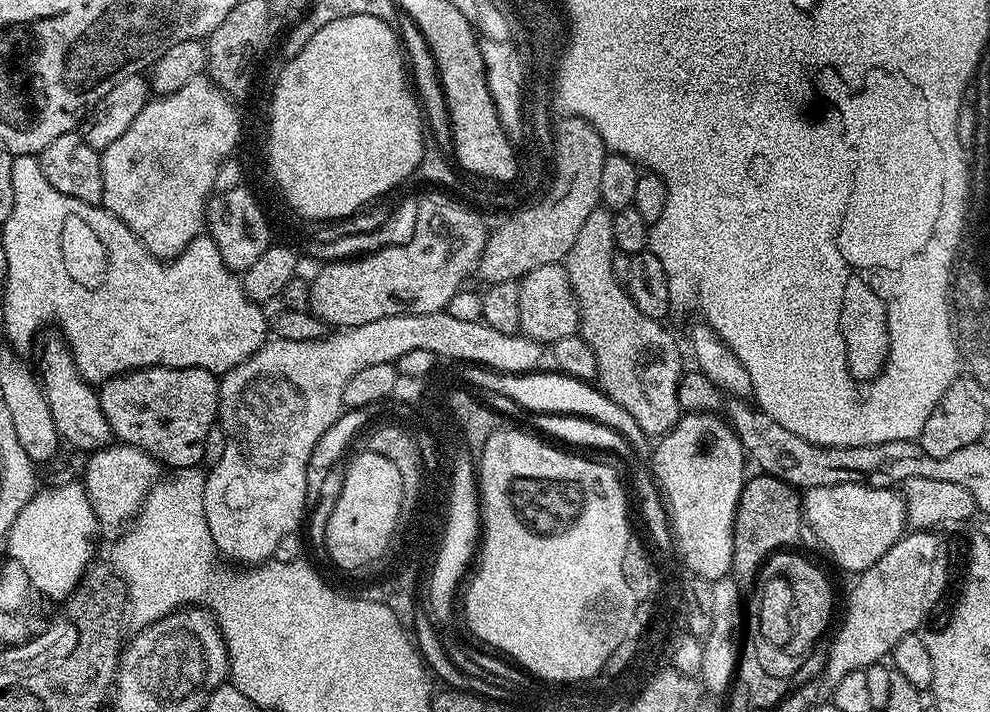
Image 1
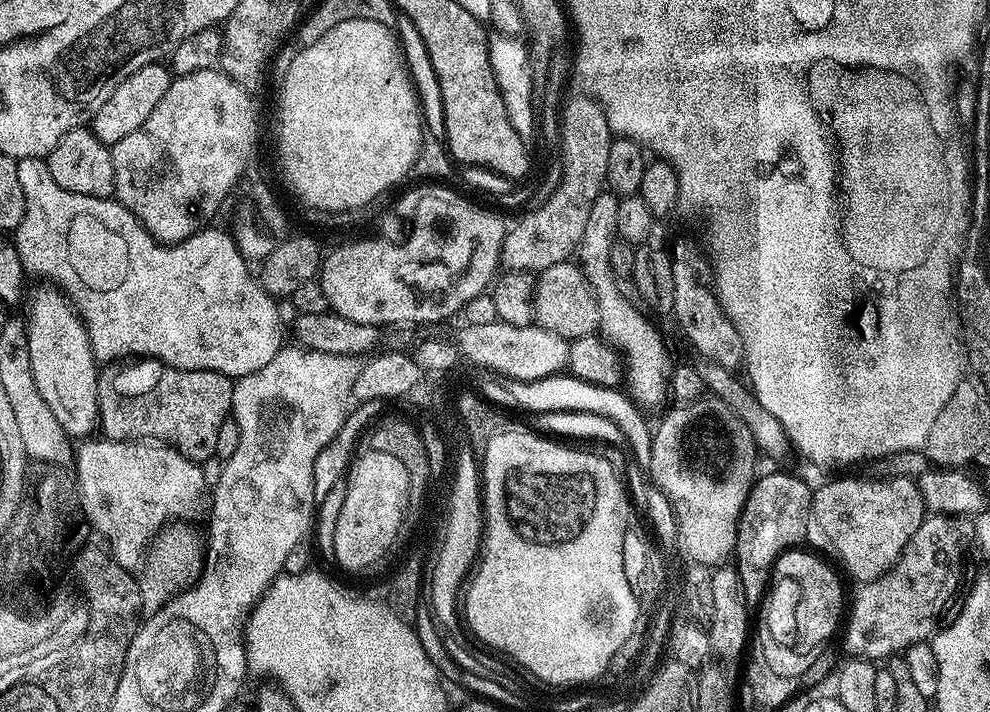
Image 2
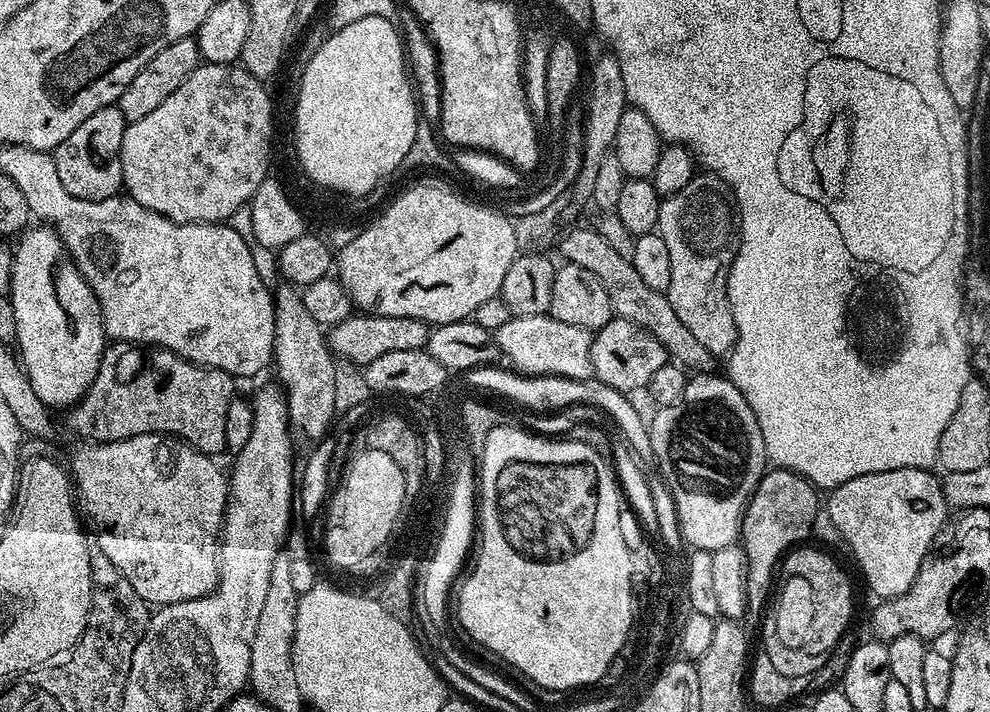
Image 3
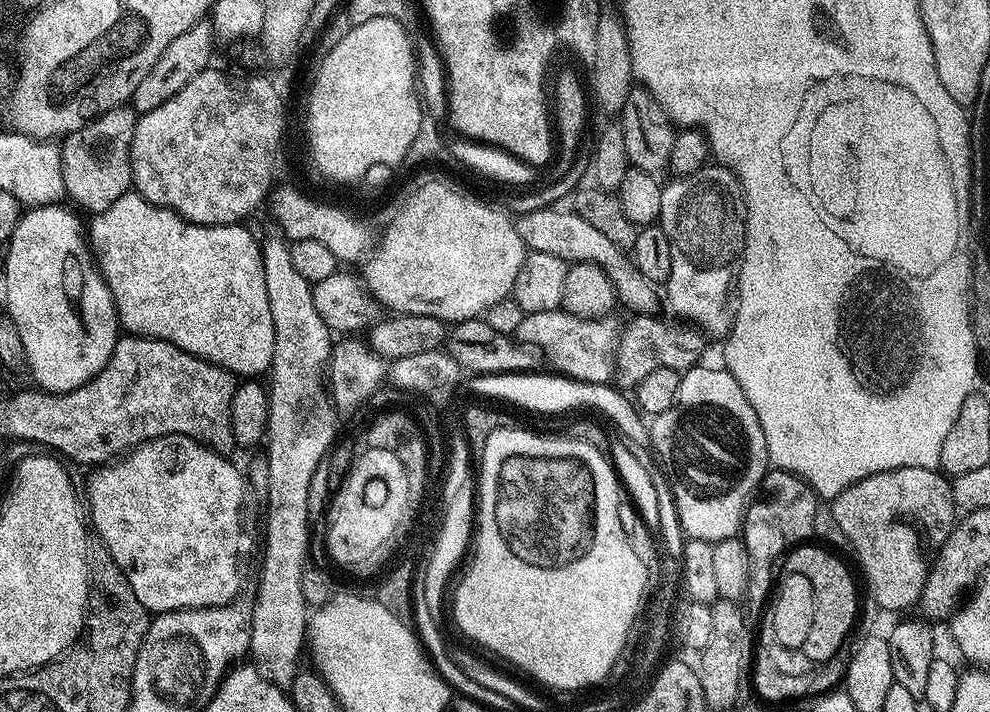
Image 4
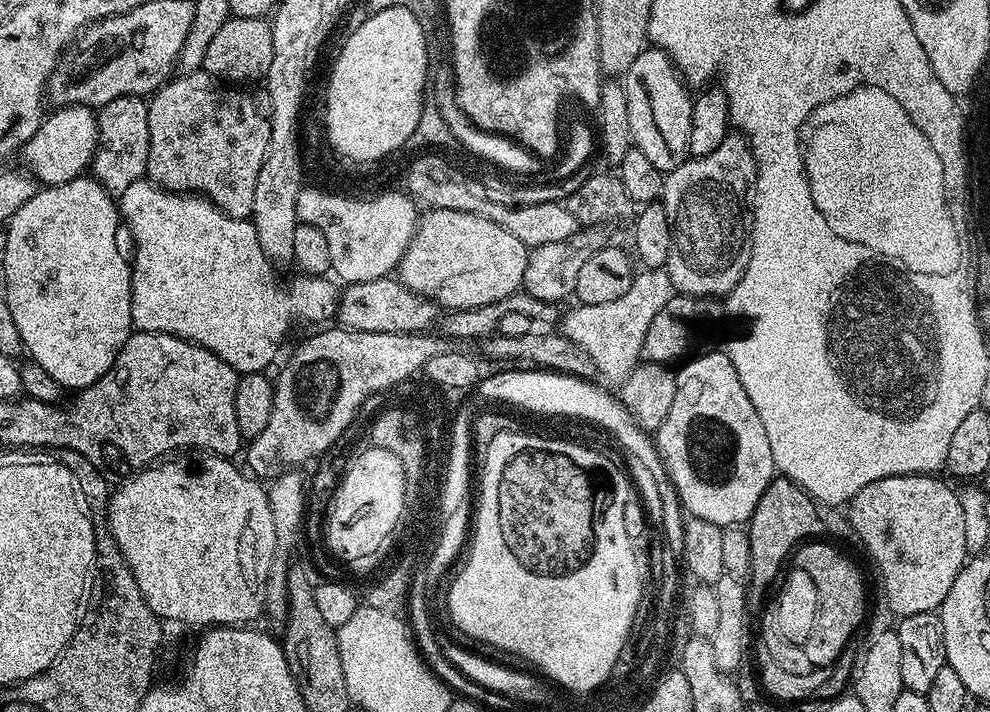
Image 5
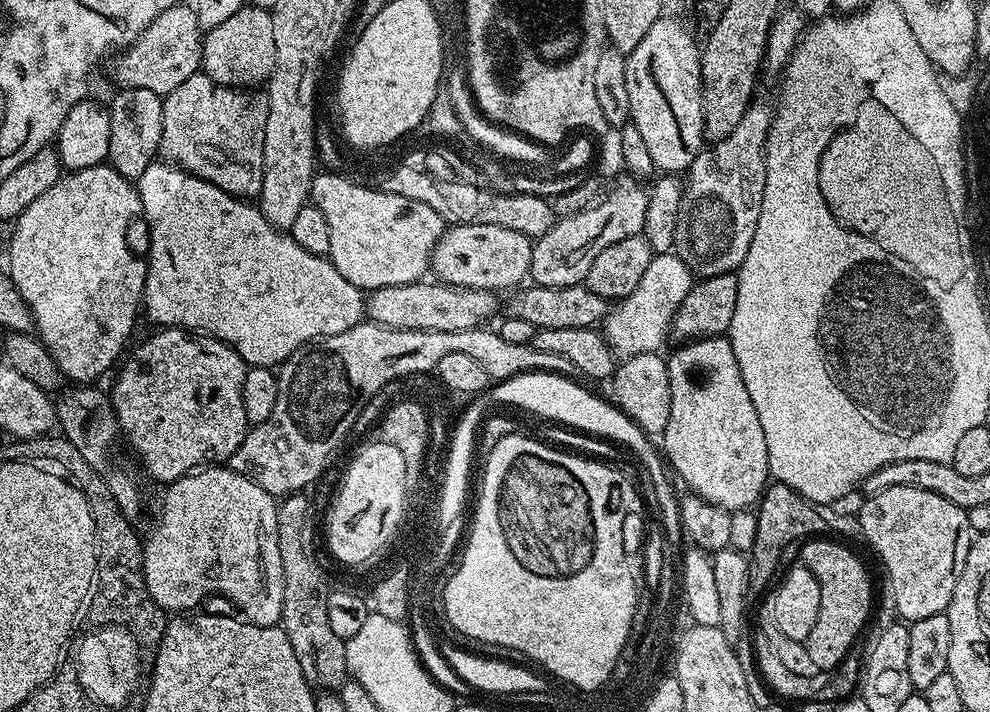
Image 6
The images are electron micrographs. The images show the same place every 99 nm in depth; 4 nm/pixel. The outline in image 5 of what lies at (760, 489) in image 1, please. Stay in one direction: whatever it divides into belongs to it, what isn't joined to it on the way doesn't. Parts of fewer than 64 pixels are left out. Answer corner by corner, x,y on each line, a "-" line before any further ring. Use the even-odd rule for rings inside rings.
777,475
768,483
762,498
758,498
758,506
754,506
751,520
746,525
750,538
750,558
752,559
750,565
752,584
750,580
750,587
746,592
749,609
756,610
756,607
764,600
764,588
770,587
769,589
771,589
777,583
778,577
785,567
784,559
787,556
789,559
793,555
794,549
809,538
821,535
820,531
823,530
824,524
820,521
819,510
821,511
817,501
788,477

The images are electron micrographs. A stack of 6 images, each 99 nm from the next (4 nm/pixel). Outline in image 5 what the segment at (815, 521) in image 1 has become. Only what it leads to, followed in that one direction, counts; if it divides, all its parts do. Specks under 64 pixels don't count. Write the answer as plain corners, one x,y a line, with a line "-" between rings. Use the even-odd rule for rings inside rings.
932,474
881,478
878,482
870,482
870,486
862,486
862,490
858,490
846,508
848,520
852,523
857,538
864,543
865,550
872,555
872,560
880,571
888,608
896,618
937,611
946,594
950,594
954,578
958,578
970,556
964,504
956,497
956,492
950,485
936,479
940,478

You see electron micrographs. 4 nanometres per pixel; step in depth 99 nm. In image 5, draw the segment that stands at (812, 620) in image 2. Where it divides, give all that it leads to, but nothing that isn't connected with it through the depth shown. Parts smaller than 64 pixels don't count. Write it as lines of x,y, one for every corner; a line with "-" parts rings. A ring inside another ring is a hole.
816,538
795,549
795,567
806,570
814,587
818,590
818,618
814,618
814,630
802,646
810,658
812,667
825,668
842,654
847,644
853,643
856,631
864,620
864,576
856,569
856,564
844,552
839,552
832,544
823,544

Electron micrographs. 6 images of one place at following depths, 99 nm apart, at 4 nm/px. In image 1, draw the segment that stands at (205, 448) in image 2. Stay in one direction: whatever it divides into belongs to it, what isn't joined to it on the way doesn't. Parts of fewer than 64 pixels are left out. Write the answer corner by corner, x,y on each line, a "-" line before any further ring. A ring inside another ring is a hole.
137,368
99,385
98,395
102,414
110,422
113,437
121,444
130,444
149,452
161,465
169,469
197,467
203,461
206,434
217,427
220,414
220,382
215,372
201,368

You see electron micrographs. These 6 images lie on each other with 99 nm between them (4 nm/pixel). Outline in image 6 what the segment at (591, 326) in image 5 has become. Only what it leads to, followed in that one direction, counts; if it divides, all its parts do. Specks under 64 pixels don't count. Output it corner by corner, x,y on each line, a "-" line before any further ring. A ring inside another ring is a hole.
675,251
655,253
650,266
646,266
646,274
642,274
642,282
638,282
636,289
625,300
619,301
602,321
604,339
613,353
623,358
643,352
660,352
664,338
669,337
674,314
678,306
682,306
686,294
690,294
693,283
692,271

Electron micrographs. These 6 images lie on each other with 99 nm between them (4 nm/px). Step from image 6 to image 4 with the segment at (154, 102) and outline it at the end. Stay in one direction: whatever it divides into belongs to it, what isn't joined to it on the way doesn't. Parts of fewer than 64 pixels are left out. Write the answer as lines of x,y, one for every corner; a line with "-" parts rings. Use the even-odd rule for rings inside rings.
121,106
89,120
76,132
63,137
60,148
60,173
67,199
77,209
85,208
88,214
110,210
122,194
133,187
132,139
138,113
131,106

